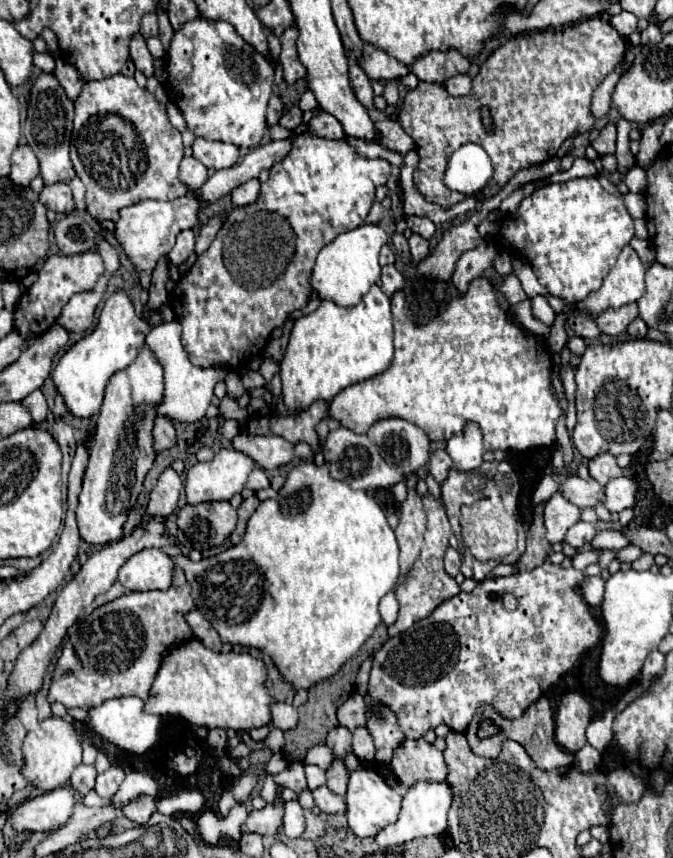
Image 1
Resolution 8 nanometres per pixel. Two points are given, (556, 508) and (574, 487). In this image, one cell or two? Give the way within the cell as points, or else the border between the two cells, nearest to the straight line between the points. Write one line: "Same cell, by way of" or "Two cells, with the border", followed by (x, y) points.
Two cells, with the border (560, 491), (567, 500), (570, 500), (570, 503), (576, 504), (579, 508), (582, 509)

